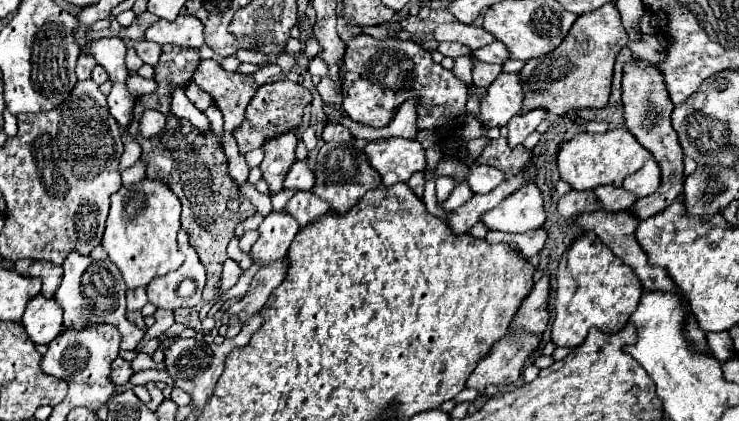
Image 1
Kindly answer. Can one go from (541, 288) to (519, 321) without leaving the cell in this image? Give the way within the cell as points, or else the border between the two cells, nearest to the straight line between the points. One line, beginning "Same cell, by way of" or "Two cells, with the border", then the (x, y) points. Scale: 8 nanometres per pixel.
Same cell, by way of (531, 305)

